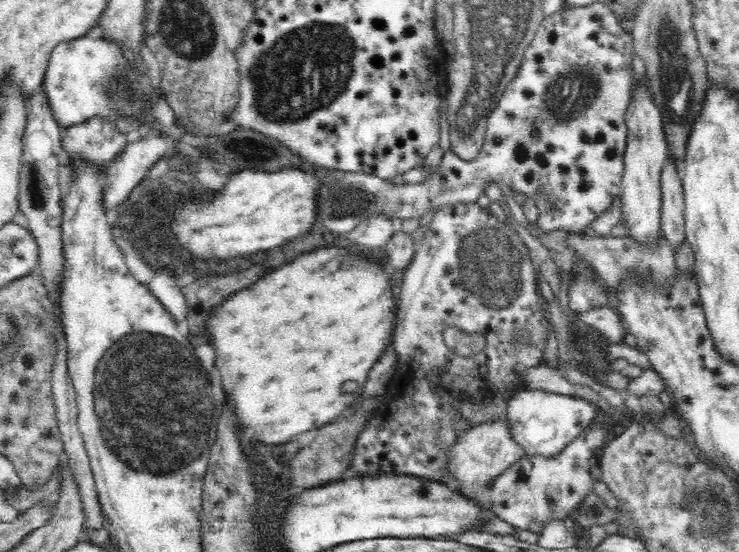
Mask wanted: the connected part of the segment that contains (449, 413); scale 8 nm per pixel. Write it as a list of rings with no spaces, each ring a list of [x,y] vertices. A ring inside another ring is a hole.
[[[477,201],[442,204],[435,210],[429,230],[415,253],[413,262],[400,276],[402,300],[392,348],[396,370],[382,394],[382,407],[356,442],[351,470],[358,475],[382,472],[413,475],[453,485],[457,480],[452,460],[454,450],[478,425],[464,416],[460,406],[476,400],[492,401],[502,392],[513,395],[528,389],[526,374],[548,362],[546,350],[554,331],[530,248],[511,224],[482,208]],[[448,328],[482,335],[485,348],[480,356],[474,361],[454,358],[444,340]]]

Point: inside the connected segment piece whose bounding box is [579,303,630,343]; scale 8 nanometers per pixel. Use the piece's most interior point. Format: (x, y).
(606, 321)

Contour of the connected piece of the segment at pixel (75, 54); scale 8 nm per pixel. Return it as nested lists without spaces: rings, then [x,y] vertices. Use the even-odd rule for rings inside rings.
[[[83,34],[76,38],[63,40],[52,52],[44,85],[48,89],[50,102],[60,126],[69,128],[89,120],[106,120],[112,124],[118,118],[136,119],[141,123],[137,130],[128,132],[126,143],[148,137],[150,129],[157,121],[152,114],[158,102],[170,102],[168,91],[159,88],[156,92],[150,84],[147,70],[138,68],[134,57],[126,56],[124,45],[108,36]]]

